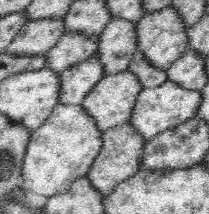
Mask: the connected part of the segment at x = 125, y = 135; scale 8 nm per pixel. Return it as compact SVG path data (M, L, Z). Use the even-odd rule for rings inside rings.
M129 121L116 124L114 127L104 130L102 137L103 146L101 152L99 152L91 168L89 168L89 172L85 175L87 179L90 180L92 186L94 186L98 192L102 192L103 196L106 197L111 194L113 189L120 183L123 183L124 180L130 179L144 170L144 168L142 168L142 152L146 140L143 139L143 135L141 135Z

